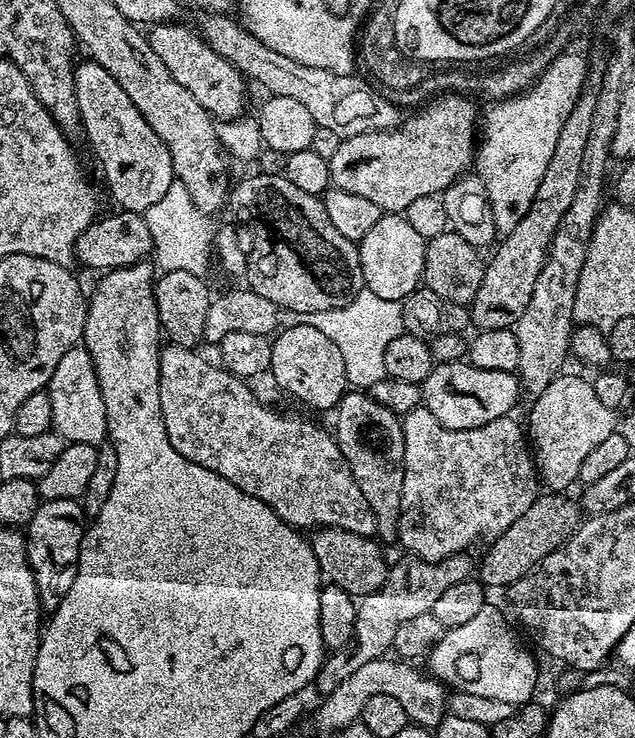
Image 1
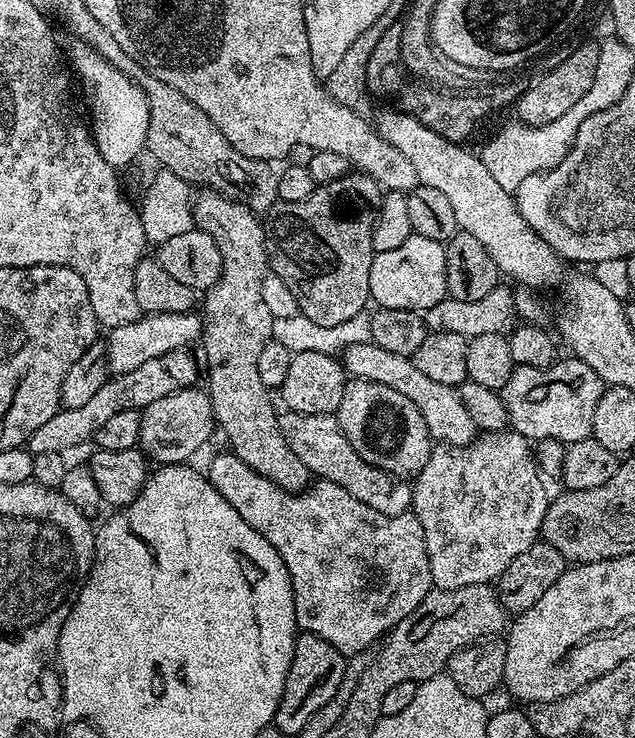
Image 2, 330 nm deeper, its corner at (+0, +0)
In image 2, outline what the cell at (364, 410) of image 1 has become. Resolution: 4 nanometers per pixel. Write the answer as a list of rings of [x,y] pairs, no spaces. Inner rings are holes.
[[[349,379],[344,386],[342,402],[334,415],[350,446],[354,446],[354,450],[358,450],[358,454],[363,460],[370,462],[370,466],[388,472],[393,478],[414,478],[422,470],[422,466],[426,466],[434,447],[432,435],[430,430],[426,430],[426,422],[418,406],[414,406],[410,398],[398,394],[398,390],[390,390],[390,386],[382,386],[379,382]]]

